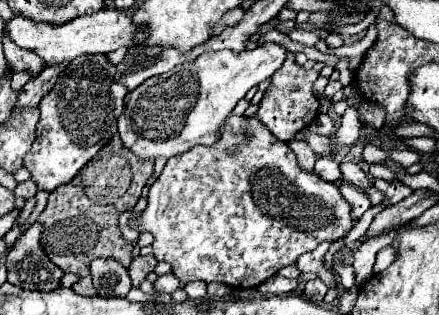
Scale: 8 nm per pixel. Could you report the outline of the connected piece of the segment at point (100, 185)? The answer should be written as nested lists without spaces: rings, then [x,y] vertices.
[[[115,136],[73,178],[73,182],[49,192],[47,208],[37,220],[43,224],[41,244],[51,262],[65,272],[77,274],[79,278],[89,276],[89,264],[95,258],[113,258],[127,268],[133,258],[133,244],[121,238],[117,220],[125,210],[131,210],[137,204],[151,174],[153,162],[133,156],[133,152],[123,146],[121,138]]]

